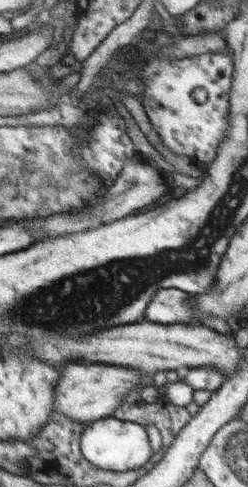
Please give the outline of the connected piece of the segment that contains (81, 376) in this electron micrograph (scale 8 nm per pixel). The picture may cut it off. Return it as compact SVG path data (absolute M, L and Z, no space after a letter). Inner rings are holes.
M103 363L65 366L56 384L56 412L70 418L78 428L104 417L110 417L124 400L128 390L134 390L138 380L142 382L140 375L143 374L138 370L115 365L106 366Z

